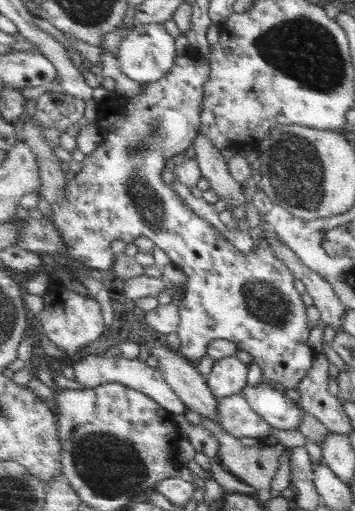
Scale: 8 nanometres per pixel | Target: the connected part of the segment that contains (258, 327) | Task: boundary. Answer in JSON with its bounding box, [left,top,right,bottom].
[52,47,319,391]

